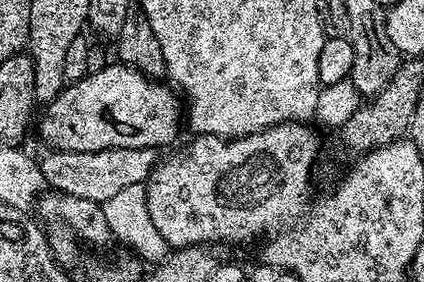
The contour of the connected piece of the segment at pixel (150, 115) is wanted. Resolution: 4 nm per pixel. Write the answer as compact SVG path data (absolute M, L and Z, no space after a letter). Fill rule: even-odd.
M106 64L79 81L68 83L42 109L45 111L41 114L41 138L49 148L71 152L99 152L111 148L157 150L176 140L177 129L183 126L183 102L178 91L172 85L164 86L164 81L140 74L135 68L124 64L116 65Z

